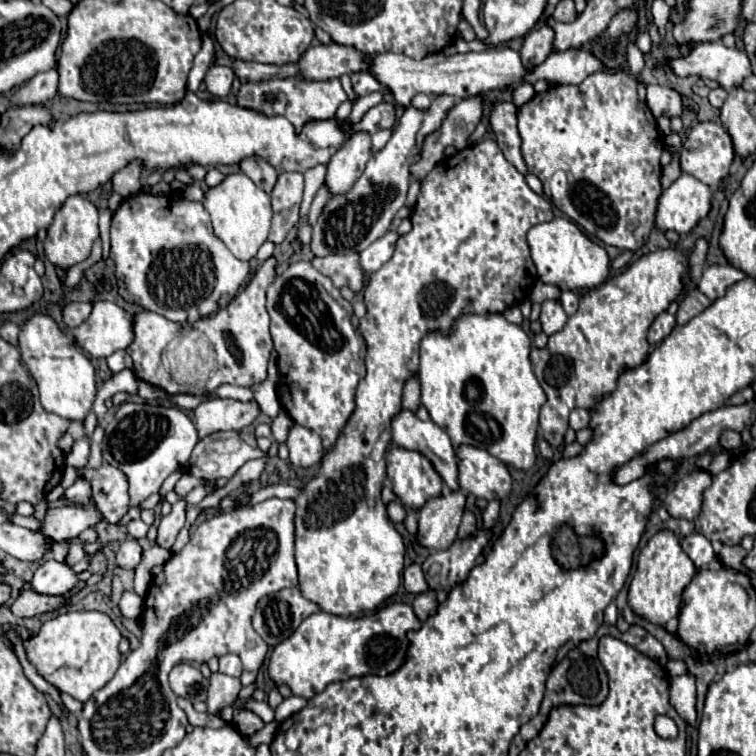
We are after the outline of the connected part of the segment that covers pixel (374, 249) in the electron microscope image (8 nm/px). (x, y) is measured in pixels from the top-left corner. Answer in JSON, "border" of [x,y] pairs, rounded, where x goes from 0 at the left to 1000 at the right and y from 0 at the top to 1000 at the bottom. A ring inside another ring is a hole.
{"border":[[[513,306],[505,316],[495,319],[484,332],[476,335],[476,348],[479,348],[479,356],[484,361],[495,361],[500,358],[505,351],[511,351],[519,337],[521,337],[521,327],[524,327],[524,319],[526,319],[529,308],[526,306]]]}

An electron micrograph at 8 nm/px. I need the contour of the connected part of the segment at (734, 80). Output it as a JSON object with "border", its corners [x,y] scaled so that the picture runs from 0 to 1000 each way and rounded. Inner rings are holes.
{"border":[[[952,54],[929,57],[915,65],[910,75],[886,81],[889,94],[899,102],[926,99],[950,107],[958,118],[976,115],[984,102],[995,97],[987,67],[974,62],[958,62]]]}

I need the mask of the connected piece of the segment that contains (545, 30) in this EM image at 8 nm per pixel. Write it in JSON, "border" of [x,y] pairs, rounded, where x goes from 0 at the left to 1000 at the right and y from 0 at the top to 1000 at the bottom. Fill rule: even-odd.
{"border":[[[717,33],[714,38],[701,41],[688,65],[690,86],[698,94],[704,94],[714,83],[720,83],[722,75],[730,70],[730,54],[733,54],[733,38],[728,33]]]}

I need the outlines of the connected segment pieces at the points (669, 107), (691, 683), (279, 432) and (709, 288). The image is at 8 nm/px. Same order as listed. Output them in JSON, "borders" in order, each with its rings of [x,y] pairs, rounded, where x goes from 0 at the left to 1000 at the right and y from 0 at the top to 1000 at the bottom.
{"borders":[[[[857,112],[857,142],[868,157],[876,152],[881,155],[902,152],[905,144],[899,123],[876,112]]],[[[913,890],[886,898],[886,930],[907,956],[921,954],[921,896]]],[[[370,544],[370,549],[360,557],[360,578],[365,581],[365,586],[376,586],[378,583],[378,575],[381,575],[381,567],[384,567],[384,549],[378,544]]],[[[937,351],[929,361],[929,372],[923,374],[923,382],[939,393],[942,398],[952,396],[960,390],[960,382],[968,380],[971,374],[987,369],[987,361],[976,353],[968,351]]]]}

